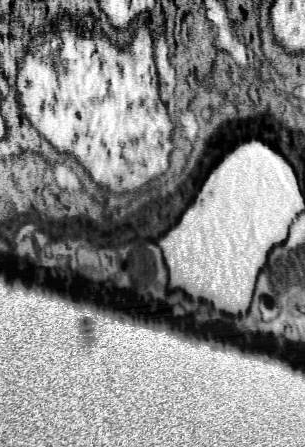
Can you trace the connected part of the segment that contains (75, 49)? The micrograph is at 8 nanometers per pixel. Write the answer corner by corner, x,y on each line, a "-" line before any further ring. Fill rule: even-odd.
86,17
80,33
76,33
74,25
66,19
56,23
56,31
60,33
60,51
42,59
42,55
36,55
36,51
30,49
18,69
16,87
24,115
60,153
76,157
92,181
106,191
134,191
160,177
168,169
168,157
174,149
174,125
158,95
158,75
148,27
140,25
126,49
118,49
100,33
94,33
90,17

